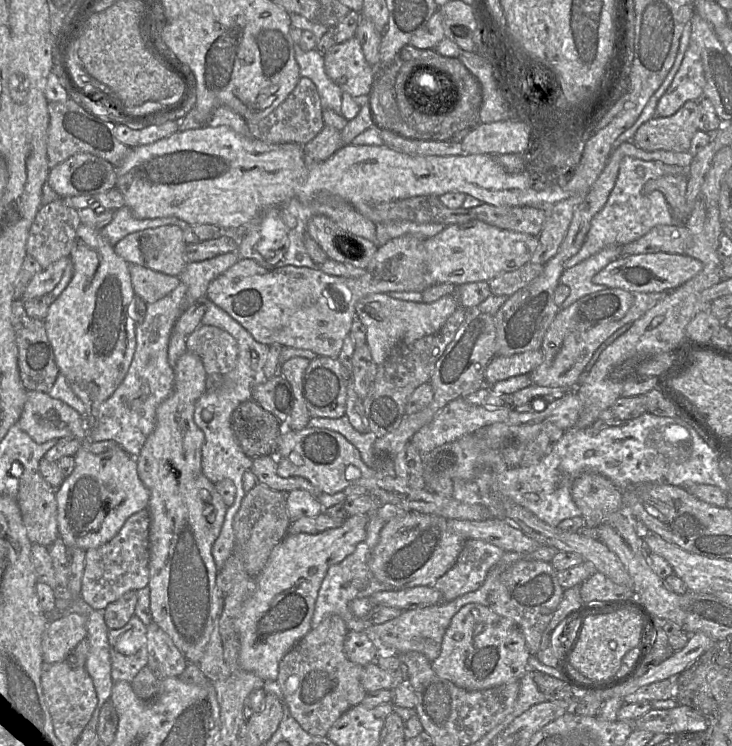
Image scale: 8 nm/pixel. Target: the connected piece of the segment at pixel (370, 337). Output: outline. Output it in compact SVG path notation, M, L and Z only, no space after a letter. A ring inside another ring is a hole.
M374 293L356 303L356 315L366 326L366 341L374 362L379 365L398 344L412 344L440 330L457 308L452 294L442 296L435 302L412 302L392 298L388 293Z

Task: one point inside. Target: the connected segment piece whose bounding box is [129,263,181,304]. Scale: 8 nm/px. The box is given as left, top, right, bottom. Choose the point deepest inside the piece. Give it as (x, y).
(150, 285)

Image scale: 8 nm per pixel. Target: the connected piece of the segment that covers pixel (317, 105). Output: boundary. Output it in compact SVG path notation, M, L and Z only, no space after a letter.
M300 77L297 85L287 98L270 114L257 124L249 124L253 138L271 144L297 143L305 145L310 142L325 126L323 108L316 85L306 77Z

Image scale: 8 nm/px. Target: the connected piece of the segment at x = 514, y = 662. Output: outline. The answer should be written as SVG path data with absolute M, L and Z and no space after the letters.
M469 603L451 619L443 636L441 652L432 662L432 667L439 677L451 681L458 687L476 691L519 681L530 670L528 665L530 656L524 635L516 623L498 615L489 606Z

